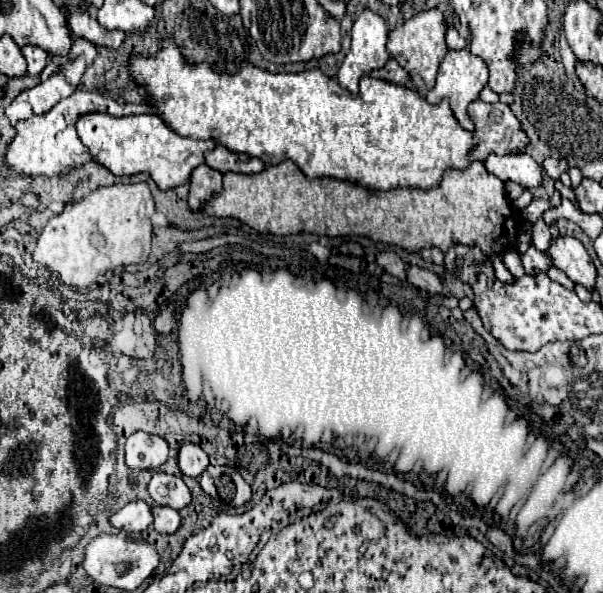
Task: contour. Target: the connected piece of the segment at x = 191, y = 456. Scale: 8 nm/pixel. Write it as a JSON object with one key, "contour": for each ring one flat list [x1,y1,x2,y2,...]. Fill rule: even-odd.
{"contour":[[183,444,179,448,179,468,185,476,197,478,207,466,209,466,209,458,197,444]]}

